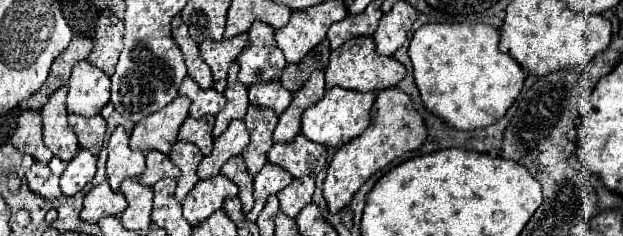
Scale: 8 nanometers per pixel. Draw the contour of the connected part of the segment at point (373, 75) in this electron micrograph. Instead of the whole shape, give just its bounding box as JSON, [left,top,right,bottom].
[324,37,406,91]

